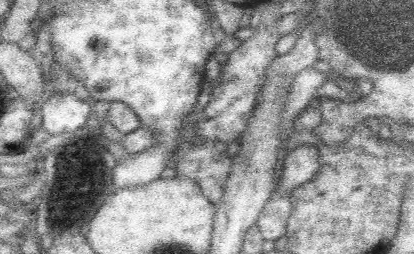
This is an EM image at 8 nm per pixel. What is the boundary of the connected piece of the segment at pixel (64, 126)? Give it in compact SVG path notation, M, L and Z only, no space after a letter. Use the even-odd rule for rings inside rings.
M55 94L43 102L43 130L49 134L75 132L87 124L91 118L91 104L81 102L71 94Z

